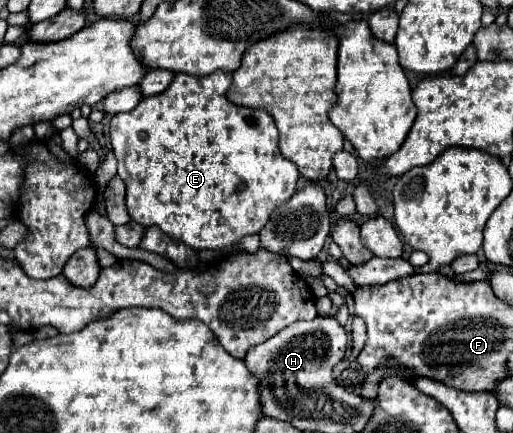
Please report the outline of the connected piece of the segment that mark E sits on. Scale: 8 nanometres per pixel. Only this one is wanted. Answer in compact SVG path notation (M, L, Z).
M215 71L213 75L209 75L207 79L197 79L193 75L181 75L177 73L173 83L167 87L165 93L161 95L151 95L151 97L143 97L141 103L129 111L129 113L117 113L111 119L111 127L109 127L109 139L111 139L111 147L113 153L117 157L119 163L119 177L123 179L125 187L127 187L127 209L133 221L145 225L145 227L159 227L165 235L169 235L171 239L177 239L197 251L203 249L221 249L227 245L233 245L237 241L241 241L245 235L255 235L261 231L261 227L267 223L269 215L273 213L273 209L281 207L281 203L285 203L293 193L295 193L295 185L297 185L297 165L289 159L285 159L277 147L279 141L279 133L275 127L273 117L263 111L263 109L247 109L247 107L239 107L235 103L231 103L225 93L231 85L231 75L223 73L223 71Z

